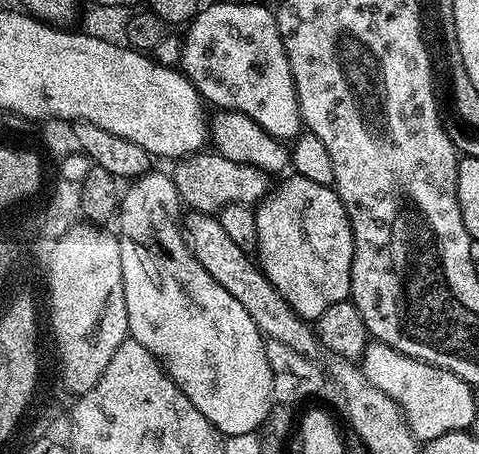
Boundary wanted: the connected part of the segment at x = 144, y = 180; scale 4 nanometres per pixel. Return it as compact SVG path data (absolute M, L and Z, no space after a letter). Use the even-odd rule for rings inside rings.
M152 169L138 176L128 187L131 188L122 192L117 208L117 238L121 245L121 281L125 289L130 338L145 345L145 349L159 359L163 370L174 379L185 397L201 409L220 436L258 432L273 406L271 366L265 337L257 329L253 317L249 317L249 312L241 306L241 301L217 285L192 253L184 228L180 226L181 200L170 174L162 175L158 169Z

